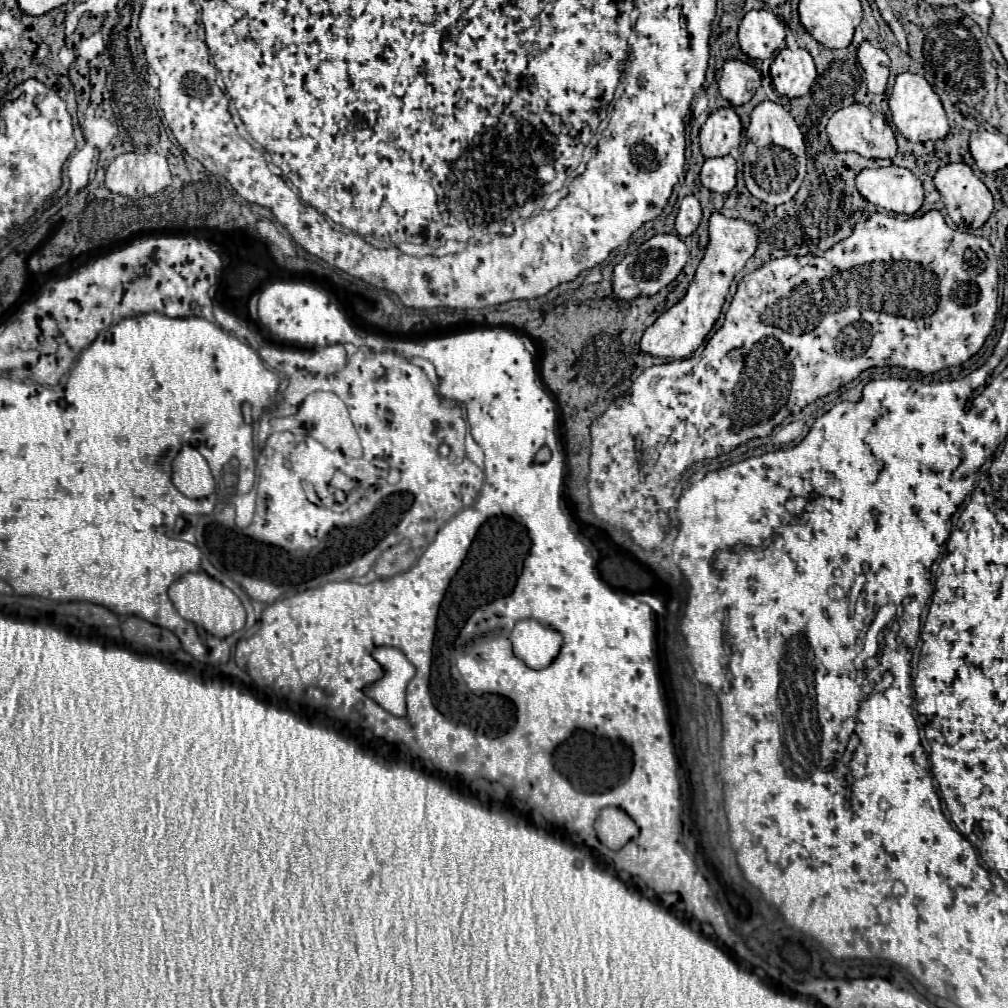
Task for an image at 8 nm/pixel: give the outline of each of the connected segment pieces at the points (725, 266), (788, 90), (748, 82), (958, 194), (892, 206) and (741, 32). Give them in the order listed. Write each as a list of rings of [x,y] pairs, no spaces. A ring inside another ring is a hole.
[[[714,212],[710,216],[710,244],[702,262],[698,264],[694,280],[688,286],[686,296],[676,306],[662,312],[656,322],[644,330],[644,336],[640,340],[642,352],[656,358],[684,358],[704,342],[706,334],[712,330],[716,318],[720,316],[734,274],[744,268],[758,246],[756,232],[756,226],[744,220],[730,220],[724,218],[720,212]]]
[[[782,48],[770,64],[770,76],[778,94],[788,98],[804,96],[816,80],[814,60],[804,48]]]
[[[728,60],[724,64],[724,74],[718,82],[720,94],[732,106],[742,106],[750,102],[754,92],[760,88],[760,74],[746,62]]]
[[[946,164],[946,166],[942,166],[934,176],[934,184],[942,196],[942,202],[948,210],[950,218],[956,222],[956,226],[960,226],[960,228],[982,228],[984,222],[990,218],[992,208],[994,208],[992,194],[984,186],[984,182],[974,176],[974,172],[970,170],[968,164]]]
[[[890,166],[862,170],[856,176],[858,192],[880,210],[896,214],[914,214],[924,200],[922,182],[906,168]]]
[[[750,10],[738,26],[738,42],[754,60],[772,58],[786,36],[786,26],[772,10]]]

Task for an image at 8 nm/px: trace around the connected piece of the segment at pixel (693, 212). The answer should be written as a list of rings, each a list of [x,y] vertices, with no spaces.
[[[686,196],[680,202],[680,210],[678,210],[678,216],[676,216],[676,232],[682,238],[684,236],[690,236],[698,228],[700,218],[702,218],[700,202],[694,196]]]

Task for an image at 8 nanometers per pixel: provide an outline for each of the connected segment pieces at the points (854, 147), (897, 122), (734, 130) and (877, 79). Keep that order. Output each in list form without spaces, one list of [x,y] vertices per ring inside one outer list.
[[[852,104],[834,112],[826,124],[826,134],[828,134],[828,142],[836,152],[856,152],[864,158],[874,158],[874,160],[896,156],[894,130],[888,126],[884,114],[872,112],[864,104]]]
[[[908,72],[898,74],[896,84],[892,88],[892,96],[890,96],[890,112],[892,112],[892,122],[896,130],[910,142],[940,140],[940,138],[946,138],[948,134],[948,120],[946,120],[942,102],[938,100],[934,90],[922,76],[908,74]]]
[[[720,108],[708,116],[700,128],[700,148],[704,158],[726,156],[732,148],[738,148],[742,124],[732,108]]]
[[[862,42],[858,48],[858,60],[866,72],[868,90],[874,94],[884,94],[890,74],[890,58],[882,48],[872,46],[870,42]]]

